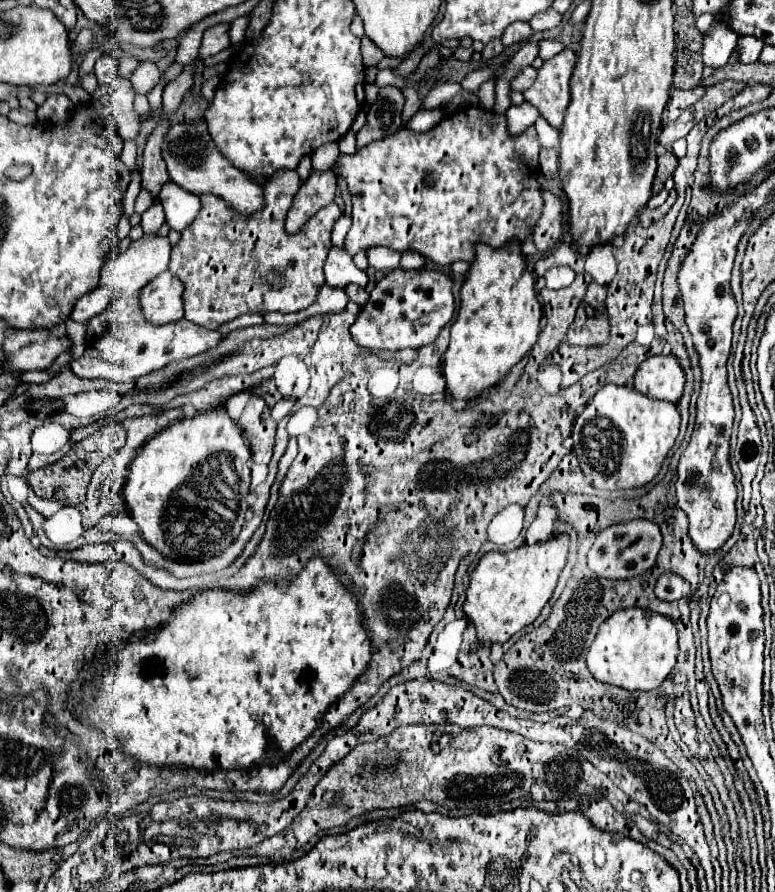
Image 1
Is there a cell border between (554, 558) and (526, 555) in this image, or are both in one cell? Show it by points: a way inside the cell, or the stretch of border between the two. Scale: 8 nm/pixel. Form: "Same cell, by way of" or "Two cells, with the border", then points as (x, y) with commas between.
Same cell, by way of (540, 554)

